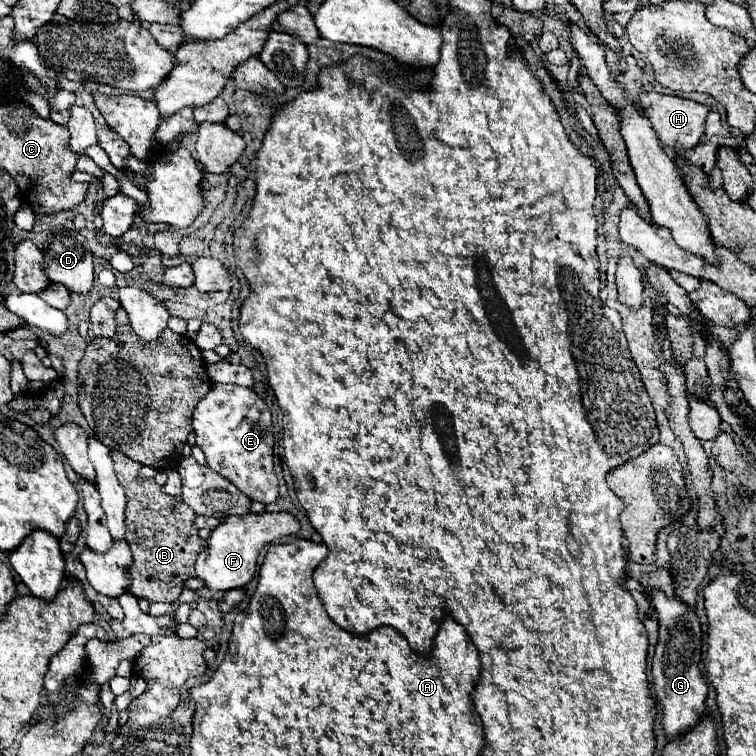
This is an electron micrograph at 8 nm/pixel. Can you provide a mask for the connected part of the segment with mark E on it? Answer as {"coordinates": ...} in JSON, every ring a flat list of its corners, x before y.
{"coordinates":[[214,383,208,395,194,409,192,425,196,431,196,445,204,451,208,467,232,479,232,483,236,483,236,487,252,501,276,501,278,479,272,461,274,435,270,409,250,387]]}

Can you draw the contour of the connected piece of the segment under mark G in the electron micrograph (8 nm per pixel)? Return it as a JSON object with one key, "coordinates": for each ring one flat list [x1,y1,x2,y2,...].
{"coordinates":[[660,589,648,591,650,605,658,615,660,635,656,645,656,655,652,659,652,679,656,689,656,699,662,703,662,725,670,739,684,733,684,729,698,723,700,715,696,709,706,709,704,701,708,695,708,683,700,669,702,655,702,629,700,619,692,607,688,607,678,597,666,597]]}

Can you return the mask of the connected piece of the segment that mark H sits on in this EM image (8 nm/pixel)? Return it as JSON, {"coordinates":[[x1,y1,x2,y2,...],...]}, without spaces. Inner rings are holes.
{"coordinates":[[640,93,640,109,648,119,652,121,654,131,658,133,658,139,662,147,668,153,676,151,688,151,692,149,700,137,704,135,704,121,708,115,708,107,690,99,682,99,676,95,662,95,662,93]]}

